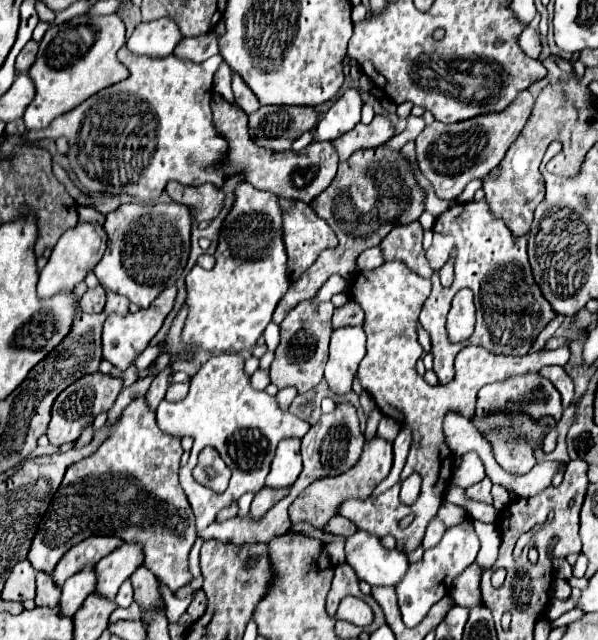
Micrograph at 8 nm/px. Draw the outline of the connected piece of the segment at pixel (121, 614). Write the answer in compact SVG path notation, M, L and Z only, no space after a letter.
M133 602L129 608L117 608L115 612L112 612L109 618L109 622L117 622L117 620L139 620L141 618L141 610L139 610L139 604Z

